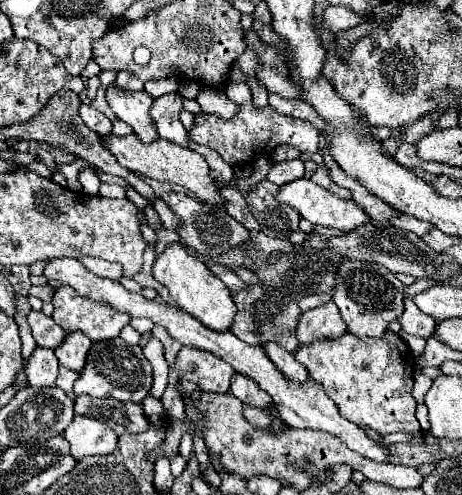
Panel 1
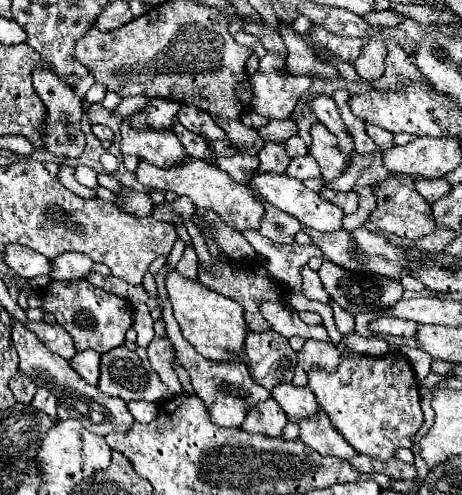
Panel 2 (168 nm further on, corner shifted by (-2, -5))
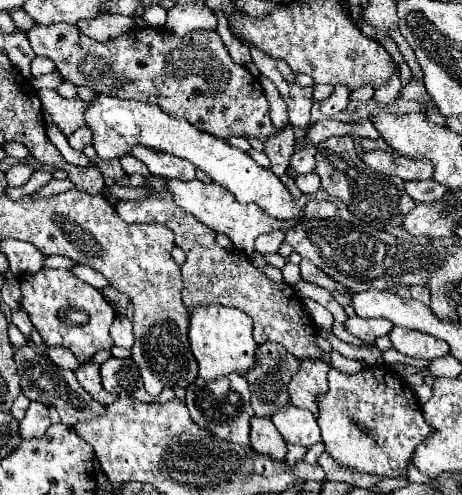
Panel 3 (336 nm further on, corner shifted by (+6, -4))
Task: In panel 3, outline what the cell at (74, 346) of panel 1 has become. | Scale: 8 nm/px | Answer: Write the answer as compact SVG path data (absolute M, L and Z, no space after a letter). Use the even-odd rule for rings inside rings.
M84 362L84 364L78 364L78 368L74 370L74 374L76 374L78 382L80 382L96 400L100 400L100 402L104 402L104 404L110 404L110 402L116 400L116 396L108 394L108 392L102 388L102 384L100 384L100 370L98 370L98 368L100 368L100 366L98 366L96 362Z

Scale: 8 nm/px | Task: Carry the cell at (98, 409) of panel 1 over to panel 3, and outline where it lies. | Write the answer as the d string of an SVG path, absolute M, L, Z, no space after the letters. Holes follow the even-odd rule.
M24 344L20 348L14 348L14 360L18 364L22 394L28 396L30 400L42 402L42 404L58 410L58 414L62 418L62 424L76 426L80 422L90 422L90 420L94 420L94 418L98 418L98 416L104 414L106 406L100 404L98 400L94 400L92 394L88 394L80 386L80 382L72 374L72 370L66 370L66 368L60 368L60 366L52 364L48 358L44 358L42 354L38 354L32 346Z

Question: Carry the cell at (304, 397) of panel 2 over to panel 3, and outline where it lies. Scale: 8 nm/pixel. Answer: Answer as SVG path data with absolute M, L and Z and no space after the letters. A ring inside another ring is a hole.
M292 402L286 408L276 410L272 414L272 422L288 444L302 444L310 448L312 444L322 442L316 416L310 410L294 406Z

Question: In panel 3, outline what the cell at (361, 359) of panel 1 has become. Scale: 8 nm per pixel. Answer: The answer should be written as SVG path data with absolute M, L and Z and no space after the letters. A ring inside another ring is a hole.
M386 364L366 366L366 368L364 368L362 372L358 372L358 374L346 374L346 372L340 372L340 370L336 370L336 368L330 368L330 372L328 372L328 392L318 394L316 402L318 402L318 426L320 426L320 430L322 430L322 442L326 444L326 452L332 454L342 466L350 466L350 468L360 470L360 472L378 474L378 476L388 476L388 478L392 478L392 476L406 476L406 466L410 464L410 458L412 458L412 454L414 454L414 448L432 432L432 428L430 428L430 426L424 422L424 418L422 418L420 402L418 402L418 398L414 396L414 392L410 390L410 386L408 386L390 366L386 366Z

